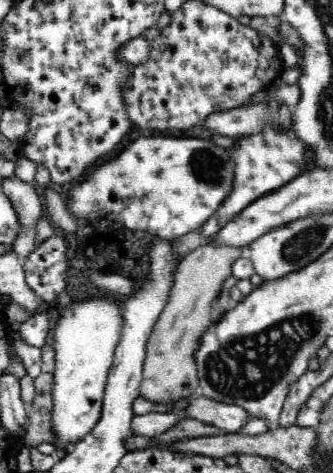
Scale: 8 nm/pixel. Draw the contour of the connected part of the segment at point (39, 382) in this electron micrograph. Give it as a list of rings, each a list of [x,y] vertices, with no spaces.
[[[41,347],[41,372],[34,379],[35,396],[33,405],[28,408],[29,426],[25,442],[37,446],[42,442],[53,444],[56,439],[50,433],[50,419],[52,410],[52,385],[56,368],[55,351],[53,347]]]

